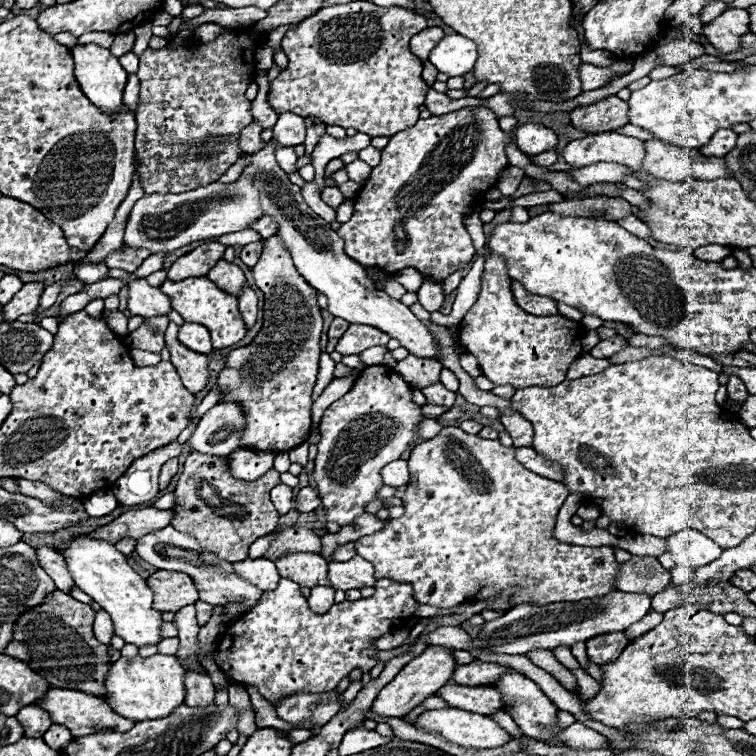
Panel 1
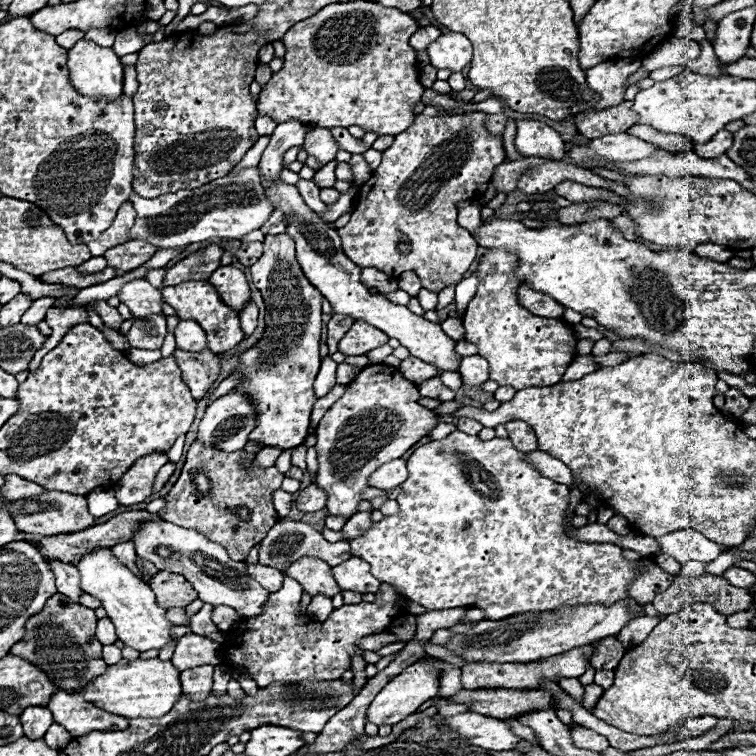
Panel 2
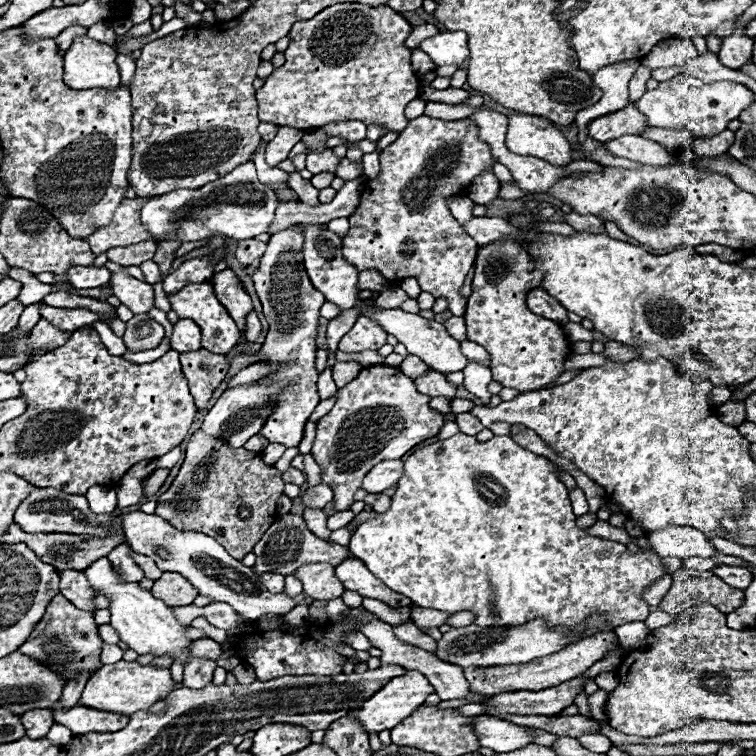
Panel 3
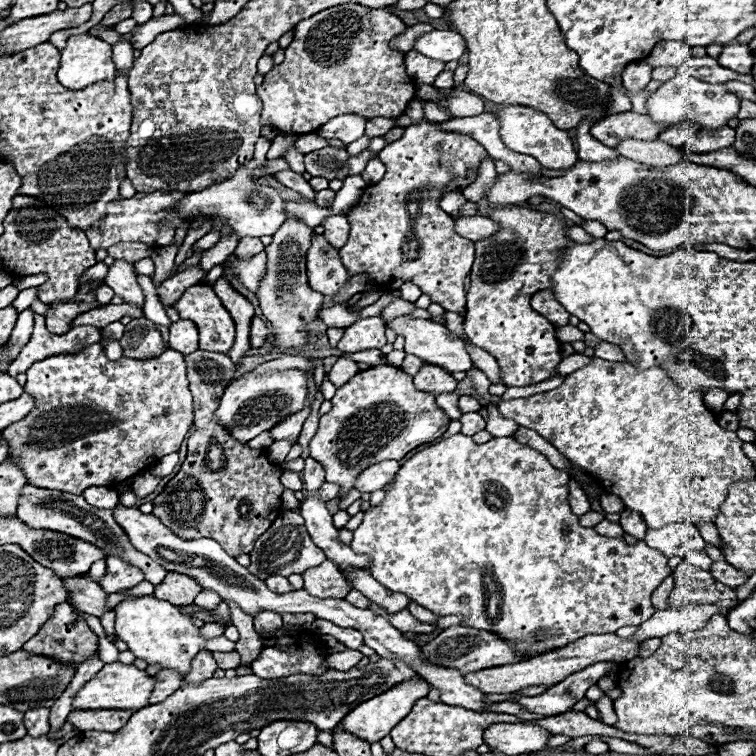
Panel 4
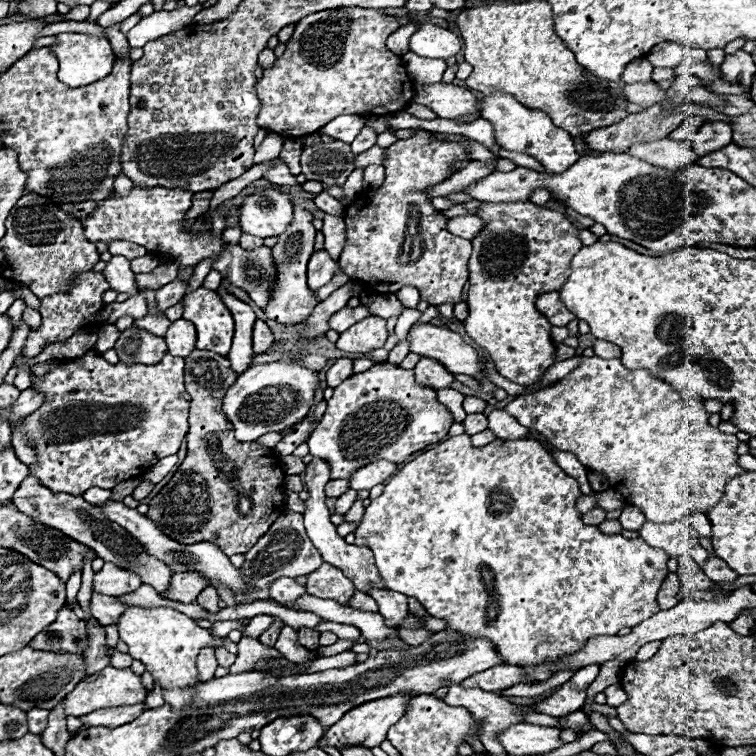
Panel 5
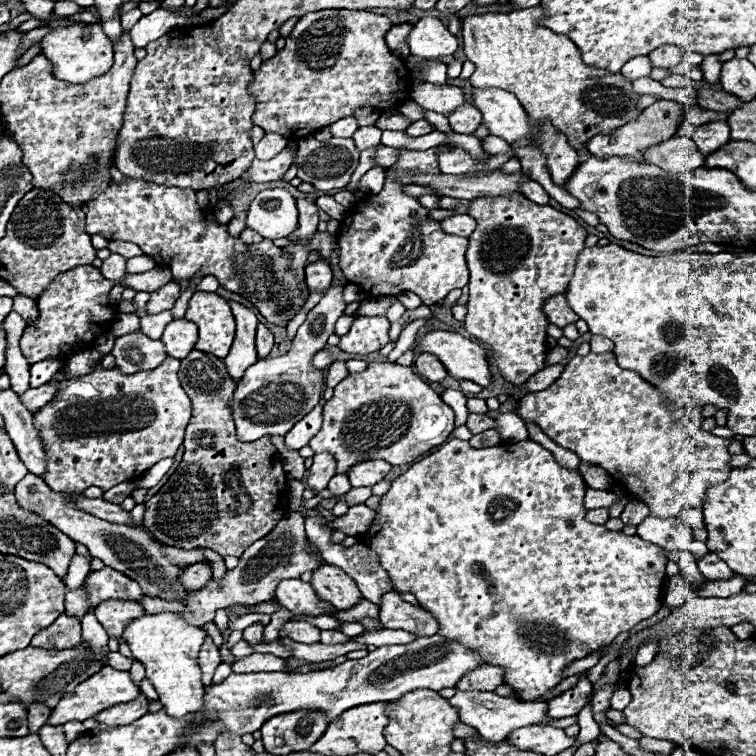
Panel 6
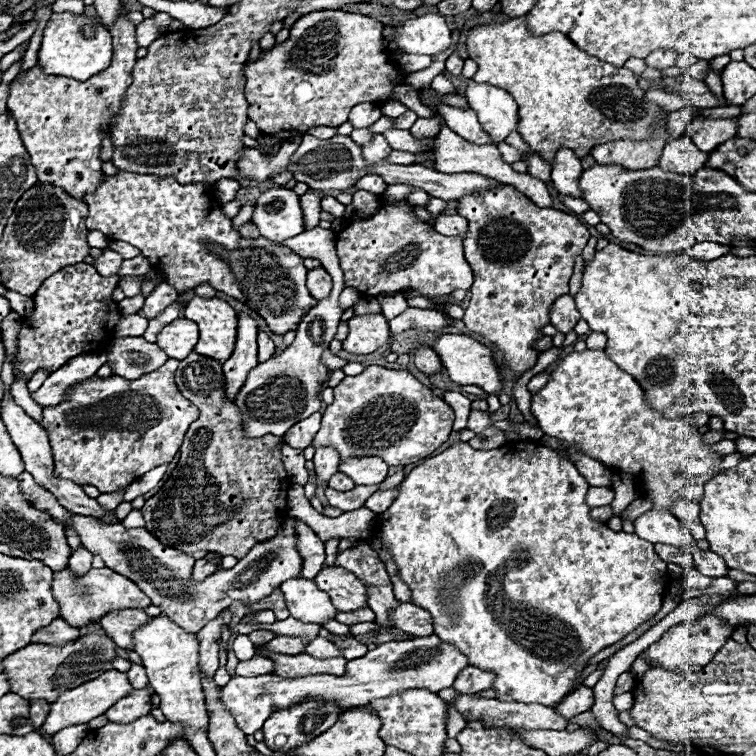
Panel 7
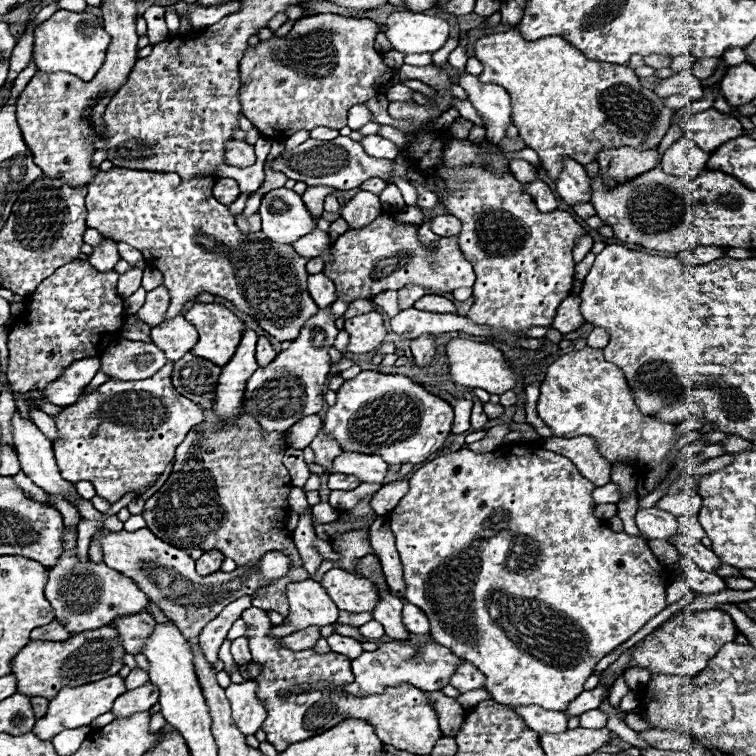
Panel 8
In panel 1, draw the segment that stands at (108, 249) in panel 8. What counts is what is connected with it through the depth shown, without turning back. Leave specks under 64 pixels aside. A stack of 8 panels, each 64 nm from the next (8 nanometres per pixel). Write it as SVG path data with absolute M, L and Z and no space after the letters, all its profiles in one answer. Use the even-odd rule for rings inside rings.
M146 280L128 284L128 308L134 316L168 316L172 310L170 304L170 298L160 288L152 288Z

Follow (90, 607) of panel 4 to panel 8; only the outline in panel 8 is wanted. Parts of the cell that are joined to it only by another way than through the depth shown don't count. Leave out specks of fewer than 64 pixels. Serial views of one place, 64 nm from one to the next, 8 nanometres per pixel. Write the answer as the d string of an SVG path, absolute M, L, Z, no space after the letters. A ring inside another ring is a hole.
M138 612L138 614L126 614L126 616L118 616L110 622L110 626L114 626L118 630L118 638L120 644L124 646L124 650L128 654L140 654L140 646L142 640L148 638L148 634L154 628L154 618L148 612Z

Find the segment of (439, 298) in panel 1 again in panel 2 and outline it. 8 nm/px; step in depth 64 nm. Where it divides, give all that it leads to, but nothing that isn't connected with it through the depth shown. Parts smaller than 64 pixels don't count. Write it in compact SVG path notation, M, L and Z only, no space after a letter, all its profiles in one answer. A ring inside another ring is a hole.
M422 288L416 298L420 300L420 306L422 306L424 310L436 310L436 304L438 304L438 294L436 294L436 292Z

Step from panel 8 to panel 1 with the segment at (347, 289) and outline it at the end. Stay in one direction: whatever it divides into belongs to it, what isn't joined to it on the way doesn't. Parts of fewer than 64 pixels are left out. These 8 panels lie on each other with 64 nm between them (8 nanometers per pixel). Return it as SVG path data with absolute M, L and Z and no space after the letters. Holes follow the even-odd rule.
M466 106L444 116L418 120L412 128L394 134L382 150L382 160L372 168L370 178L356 196L354 216L340 226L346 254L362 266L378 266L386 274L402 268L416 268L426 280L446 280L474 258L474 246L464 226L466 210L478 208L482 196L496 184L498 174L508 166L506 146L510 134L498 124L498 116L484 106Z

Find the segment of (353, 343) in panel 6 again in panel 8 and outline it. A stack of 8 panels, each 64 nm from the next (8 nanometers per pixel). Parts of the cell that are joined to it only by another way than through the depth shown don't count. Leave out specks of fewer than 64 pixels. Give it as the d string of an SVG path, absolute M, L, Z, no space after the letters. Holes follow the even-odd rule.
M368 312L356 318L346 320L344 328L350 334L350 342L346 346L352 354L368 354L376 350L386 336L386 326L380 312Z

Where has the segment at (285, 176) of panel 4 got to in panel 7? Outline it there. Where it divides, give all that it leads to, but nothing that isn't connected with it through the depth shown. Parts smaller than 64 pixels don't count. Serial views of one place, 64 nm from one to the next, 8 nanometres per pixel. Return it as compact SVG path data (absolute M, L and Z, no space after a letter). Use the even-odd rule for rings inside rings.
M300 134L290 138L290 140L284 141L282 148L278 150L278 154L274 156L262 156L258 150L254 148L246 148L244 154L242 154L242 160L240 160L240 172L244 176L250 176L254 178L256 182L266 182L272 178L272 174L276 172L282 172L288 168L288 162L290 162L290 156L292 152L296 152L298 144L300 144Z

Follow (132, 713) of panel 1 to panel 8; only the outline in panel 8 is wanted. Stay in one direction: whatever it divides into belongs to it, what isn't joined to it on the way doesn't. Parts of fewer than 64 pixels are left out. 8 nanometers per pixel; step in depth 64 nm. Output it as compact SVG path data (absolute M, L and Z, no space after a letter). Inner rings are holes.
M118 674L114 676L108 676L104 680L98 680L98 682L90 682L90 684L82 684L82 686L76 686L76 688L64 688L60 690L60 694L56 698L50 700L50 706L48 706L48 712L44 718L40 718L34 726L34 734L38 738L44 738L44 740L52 740L58 732L66 730L66 728L80 728L80 726L88 726L94 718L106 714L112 710L112 704L114 700L126 692L126 684L124 684L124 678L120 678Z

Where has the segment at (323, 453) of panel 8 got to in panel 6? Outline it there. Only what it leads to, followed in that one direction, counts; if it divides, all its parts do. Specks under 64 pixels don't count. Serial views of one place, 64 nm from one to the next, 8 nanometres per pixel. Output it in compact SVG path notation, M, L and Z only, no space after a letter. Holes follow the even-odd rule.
M324 452L324 454L314 454L314 464L312 464L312 468L308 470L306 484L308 484L308 488L310 488L314 494L320 494L320 492L328 486L330 478L332 478L334 474L336 474L336 462L334 462L334 458L332 458L328 452Z

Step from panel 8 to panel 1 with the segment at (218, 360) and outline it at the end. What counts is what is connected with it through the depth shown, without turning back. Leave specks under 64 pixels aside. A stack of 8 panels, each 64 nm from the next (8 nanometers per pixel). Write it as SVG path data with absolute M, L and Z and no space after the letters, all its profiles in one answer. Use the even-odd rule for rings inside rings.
M206 276L200 278L186 278L186 280L166 280L162 284L162 292L170 296L172 300L172 308L176 312L180 312L180 316L186 322L196 322L202 324L210 330L212 336L212 346L214 350L222 350L228 348L232 344L236 344L238 340L242 340L246 336L246 324L242 320L242 314L238 310L238 300L236 296L220 290L212 280L208 280Z

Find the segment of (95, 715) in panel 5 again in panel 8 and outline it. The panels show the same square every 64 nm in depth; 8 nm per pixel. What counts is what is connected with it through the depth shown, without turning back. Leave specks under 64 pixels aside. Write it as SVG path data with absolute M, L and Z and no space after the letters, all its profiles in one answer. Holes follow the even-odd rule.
M148 682L140 688L124 692L120 698L116 698L112 714L114 714L114 718L128 718L138 712L148 712L158 702L158 696L160 694L158 694L156 686L152 686Z

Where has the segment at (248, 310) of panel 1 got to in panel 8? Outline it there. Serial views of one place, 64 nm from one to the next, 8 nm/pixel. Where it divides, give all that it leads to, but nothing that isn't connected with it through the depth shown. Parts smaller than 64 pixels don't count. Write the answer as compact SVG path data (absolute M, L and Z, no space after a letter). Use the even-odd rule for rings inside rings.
M260 336L260 338L258 338L258 346L256 346L258 366L266 366L268 362L272 362L272 358L276 358L276 350L272 348L272 344L268 342L266 336Z

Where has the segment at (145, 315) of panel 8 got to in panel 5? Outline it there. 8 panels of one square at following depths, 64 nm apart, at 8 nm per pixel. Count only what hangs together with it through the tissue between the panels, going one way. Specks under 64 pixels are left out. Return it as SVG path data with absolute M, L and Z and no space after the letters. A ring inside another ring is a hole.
M178 278L172 280L172 282L168 282L168 284L164 284L162 288L158 288L156 290L156 304L158 304L158 308L164 312L168 306L178 304L180 298L184 296L186 288L188 288L188 280L182 282Z

